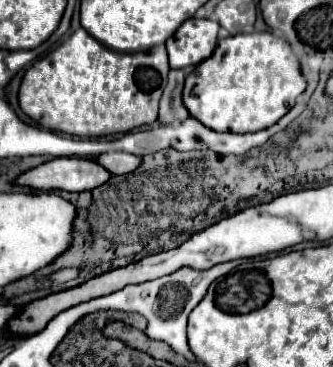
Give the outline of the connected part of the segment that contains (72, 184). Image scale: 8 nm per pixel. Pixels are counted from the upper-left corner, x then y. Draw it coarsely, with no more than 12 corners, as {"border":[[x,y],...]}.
{"border":[[55,158],[19,176],[39,190],[83,192],[111,172],[91,158]]}

